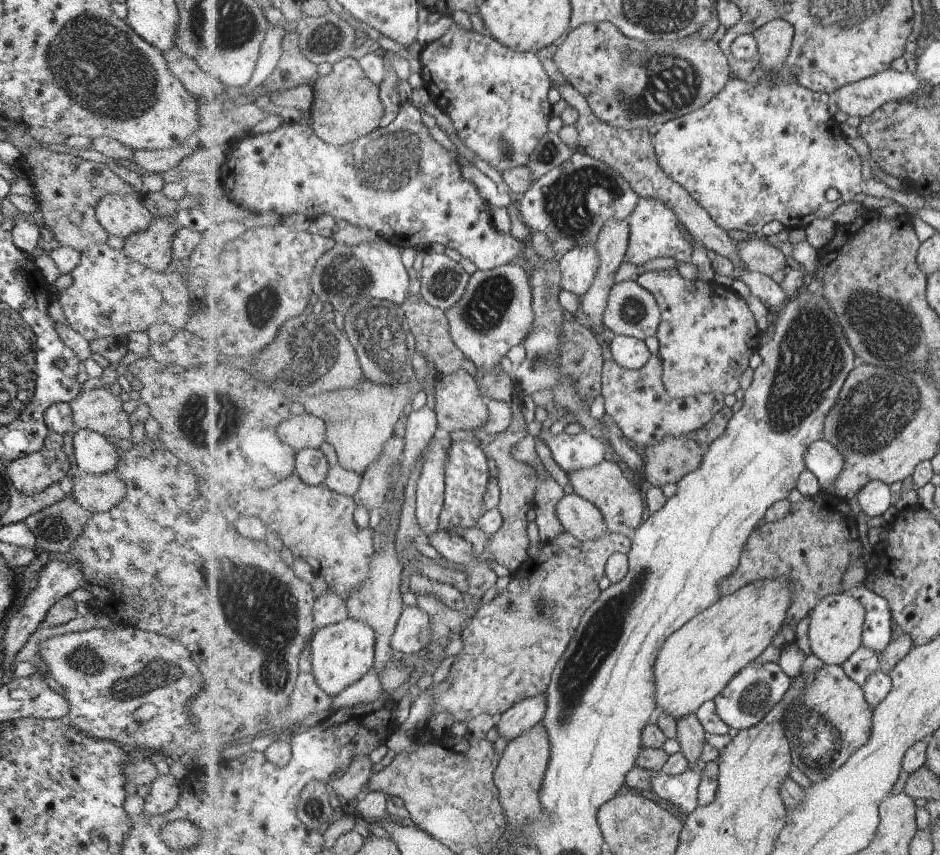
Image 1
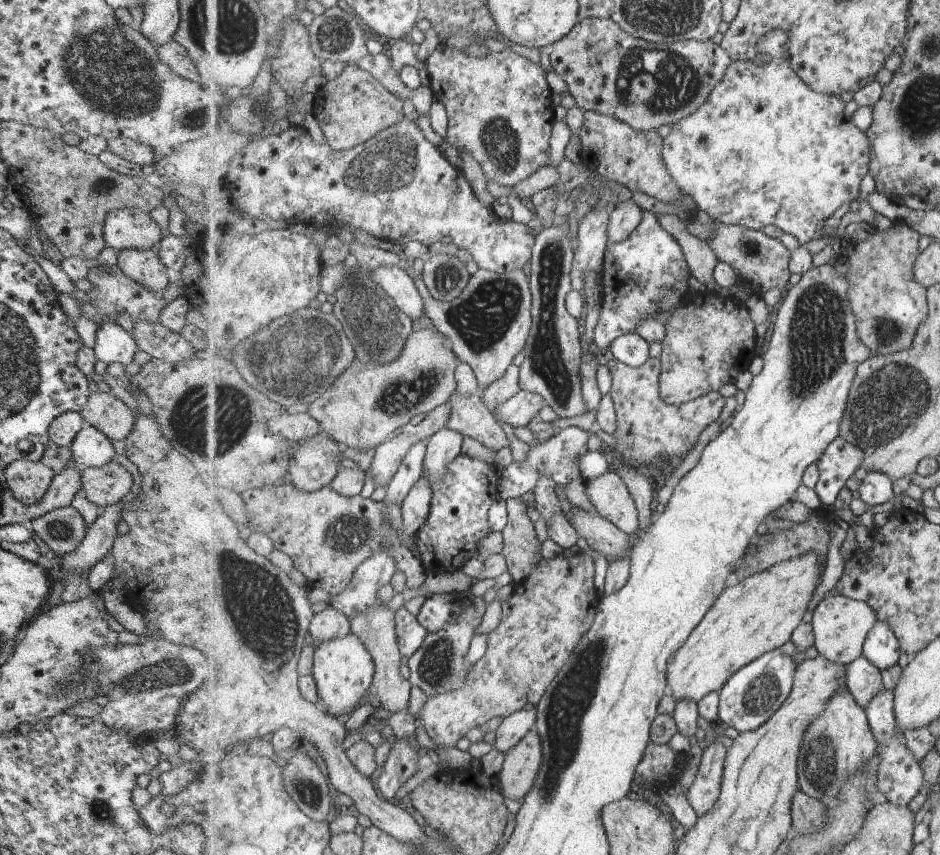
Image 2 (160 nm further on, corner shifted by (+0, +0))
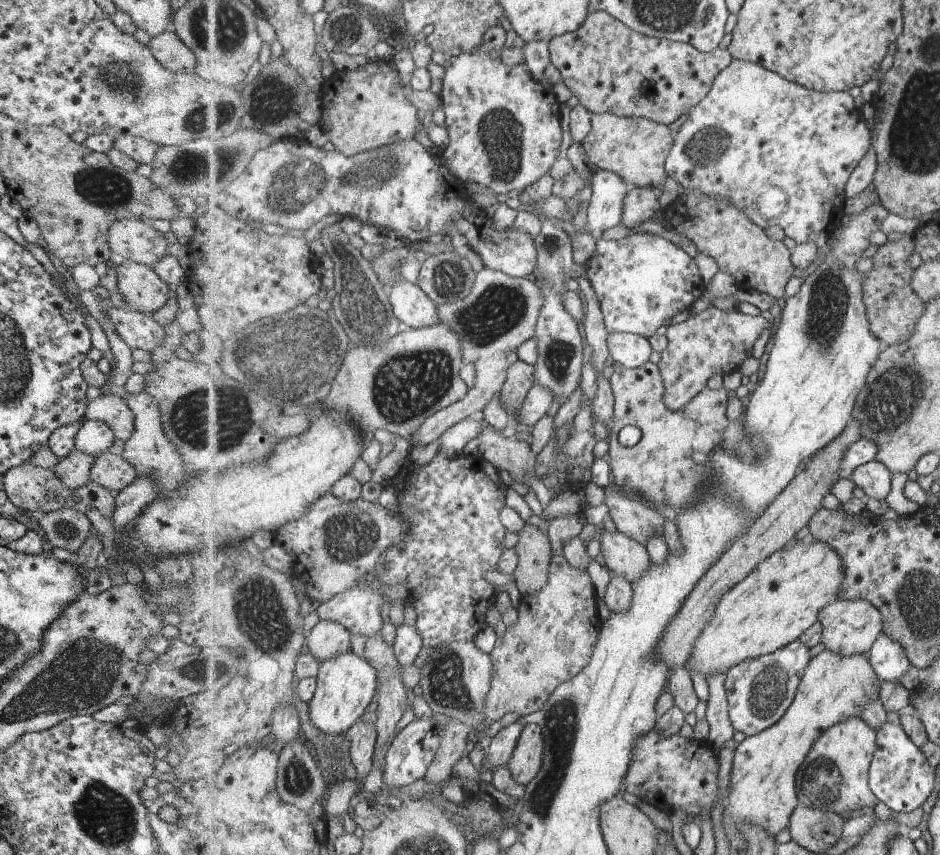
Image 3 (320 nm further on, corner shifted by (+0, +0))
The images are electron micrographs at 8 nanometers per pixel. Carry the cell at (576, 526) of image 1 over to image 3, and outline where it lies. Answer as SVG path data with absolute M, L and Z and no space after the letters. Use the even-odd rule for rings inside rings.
M600 531L600 558L613 575L636 584L650 570L652 558L645 545L619 532Z

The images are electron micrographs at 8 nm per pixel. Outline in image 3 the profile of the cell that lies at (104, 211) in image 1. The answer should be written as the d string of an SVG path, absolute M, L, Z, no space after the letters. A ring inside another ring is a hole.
M129 218L115 221L107 231L107 240L110 252L121 256L125 261L151 267L163 255L176 253L182 270L193 266L190 264L190 250L187 245L177 243L176 247L171 249L165 243L163 234L153 229L147 219Z

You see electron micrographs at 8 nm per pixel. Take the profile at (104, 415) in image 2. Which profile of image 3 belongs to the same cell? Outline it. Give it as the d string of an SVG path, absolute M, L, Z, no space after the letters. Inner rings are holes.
M101 393L87 403L84 416L87 419L104 422L117 440L126 441L134 429L133 413L127 408L123 398L107 393Z

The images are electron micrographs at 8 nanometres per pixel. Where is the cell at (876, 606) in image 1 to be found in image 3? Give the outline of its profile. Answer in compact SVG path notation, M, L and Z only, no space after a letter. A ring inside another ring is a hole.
M884 632L869 651L869 657L879 680L883 682L901 682L912 664L906 648Z

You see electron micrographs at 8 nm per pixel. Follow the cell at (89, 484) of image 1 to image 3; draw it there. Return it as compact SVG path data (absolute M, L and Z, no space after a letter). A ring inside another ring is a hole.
M105 450L92 462L89 471L90 481L109 489L116 494L126 487L137 475L134 468L123 458Z

